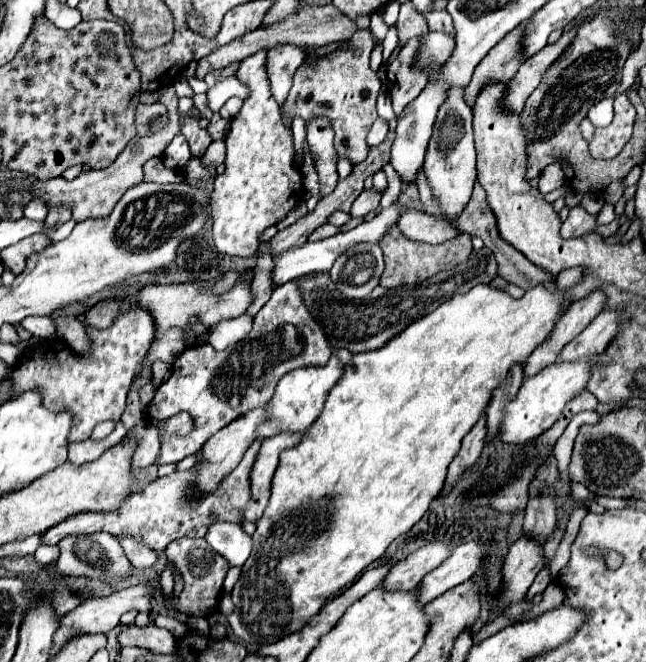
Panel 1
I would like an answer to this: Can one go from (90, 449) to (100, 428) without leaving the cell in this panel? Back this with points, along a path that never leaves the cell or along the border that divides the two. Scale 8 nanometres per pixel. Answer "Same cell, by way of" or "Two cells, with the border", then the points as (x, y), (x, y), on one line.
Two cells, with the border (91, 438), (95, 441), (101, 441), (103, 439), (106, 439), (115, 430), (116, 422)

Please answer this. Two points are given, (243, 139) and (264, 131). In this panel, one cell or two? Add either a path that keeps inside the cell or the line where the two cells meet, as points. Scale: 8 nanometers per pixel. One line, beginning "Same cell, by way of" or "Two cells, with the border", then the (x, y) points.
Same cell, by way of (252, 131)

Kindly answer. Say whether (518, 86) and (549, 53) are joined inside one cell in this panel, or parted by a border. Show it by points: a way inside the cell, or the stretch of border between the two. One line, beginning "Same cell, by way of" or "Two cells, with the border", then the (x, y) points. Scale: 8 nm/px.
Same cell, by way of (532, 72)

